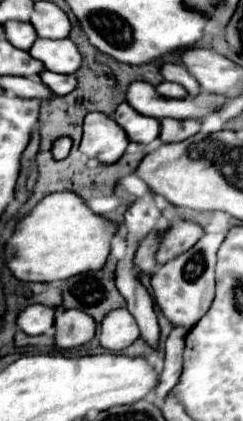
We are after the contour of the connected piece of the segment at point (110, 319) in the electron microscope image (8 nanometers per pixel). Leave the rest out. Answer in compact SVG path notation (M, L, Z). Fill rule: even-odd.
M126 308L110 310L100 326L100 346L104 346L110 352L122 352L126 346L130 346L140 336L138 324L128 314Z

